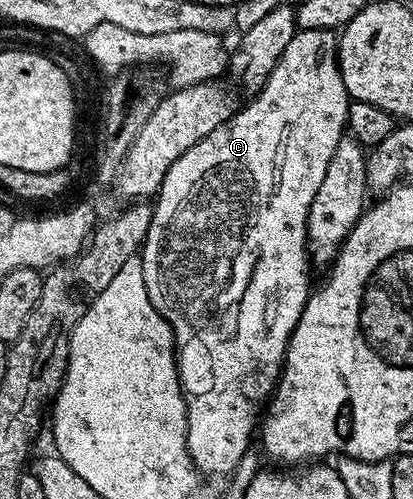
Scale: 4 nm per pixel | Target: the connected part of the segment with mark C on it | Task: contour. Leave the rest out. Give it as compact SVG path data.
M303 29L295 32L292 43L284 47L284 55L280 55L262 90L247 101L250 102L243 109L241 106L240 111L235 112L223 125L216 127L212 135L204 135L204 139L196 143L196 147L188 147L188 151L184 151L184 155L180 155L180 159L172 163L153 202L148 235L140 250L144 287L148 291L148 299L152 299L152 307L160 311L174 336L178 381L182 384L182 394L186 400L186 442L192 463L202 475L230 473L245 459L250 436L253 433L255 436L256 426L274 395L279 377L282 376L282 364L286 362L286 348L290 336L294 333L296 323L306 306L306 300L312 292L310 277L306 274L308 211L312 207L312 199L316 199L316 191L320 191L320 183L324 180L324 171L328 171L332 151L336 151L336 143L340 143L340 139L347 132L346 116L351 102L344 87L342 73L338 69L335 34L329 29Z

